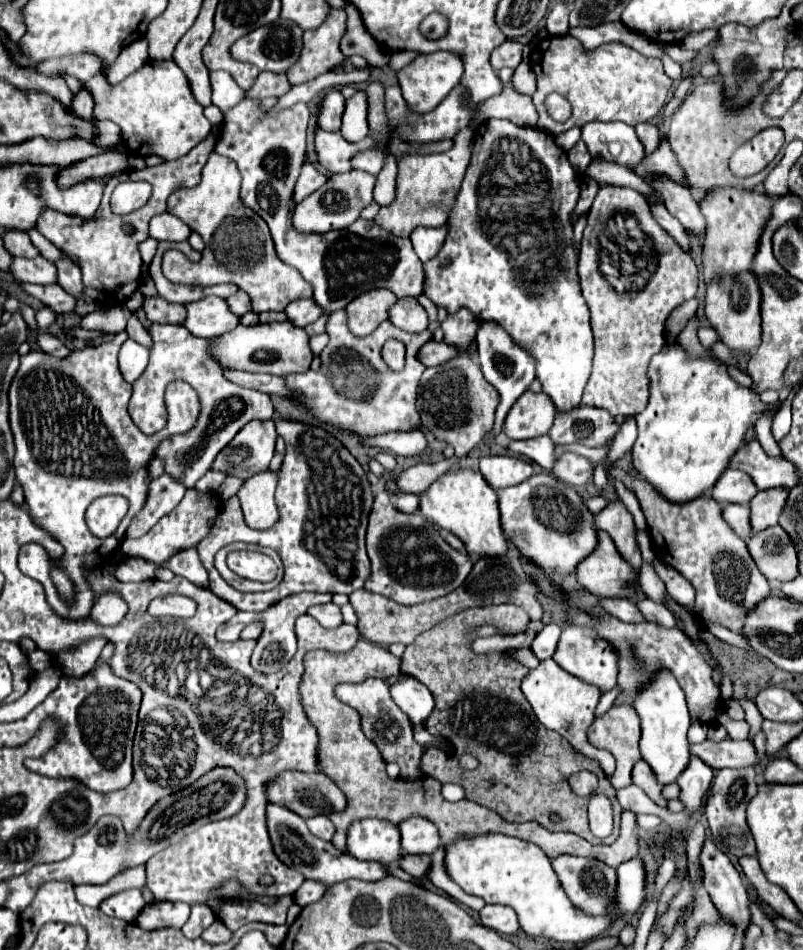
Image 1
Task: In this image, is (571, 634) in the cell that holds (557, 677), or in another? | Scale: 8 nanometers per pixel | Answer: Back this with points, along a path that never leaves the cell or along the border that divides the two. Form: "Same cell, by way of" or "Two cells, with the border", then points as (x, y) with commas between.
Two cells, with the border (552, 658), (570, 675), (574, 675), (579, 680), (584, 681), (585, 684), (593, 685), (603, 694)

